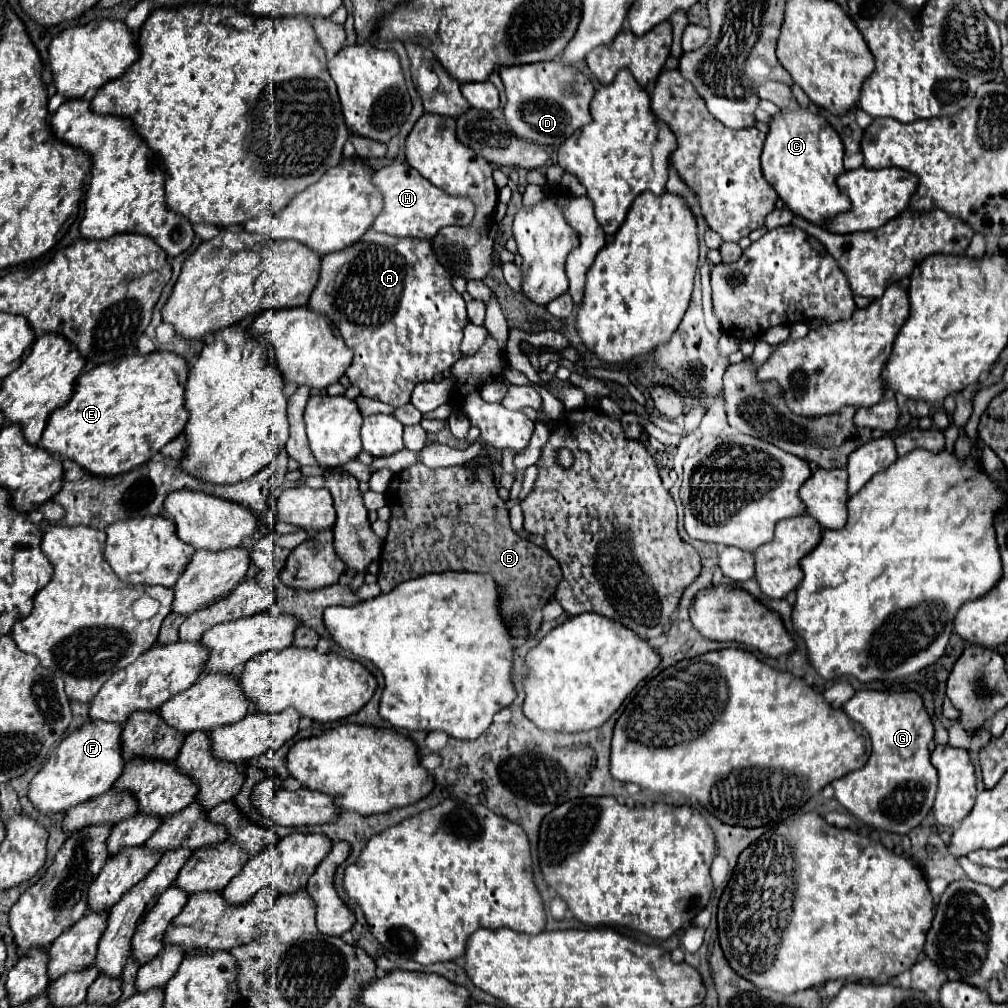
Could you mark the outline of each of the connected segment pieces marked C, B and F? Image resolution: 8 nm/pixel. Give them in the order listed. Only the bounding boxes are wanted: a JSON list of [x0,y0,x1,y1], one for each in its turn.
[[762,106,850,226],[378,464,562,640],[28,722,124,816]]

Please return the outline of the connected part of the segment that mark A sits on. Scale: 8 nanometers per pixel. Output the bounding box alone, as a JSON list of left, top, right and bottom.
[308,228,468,408]

